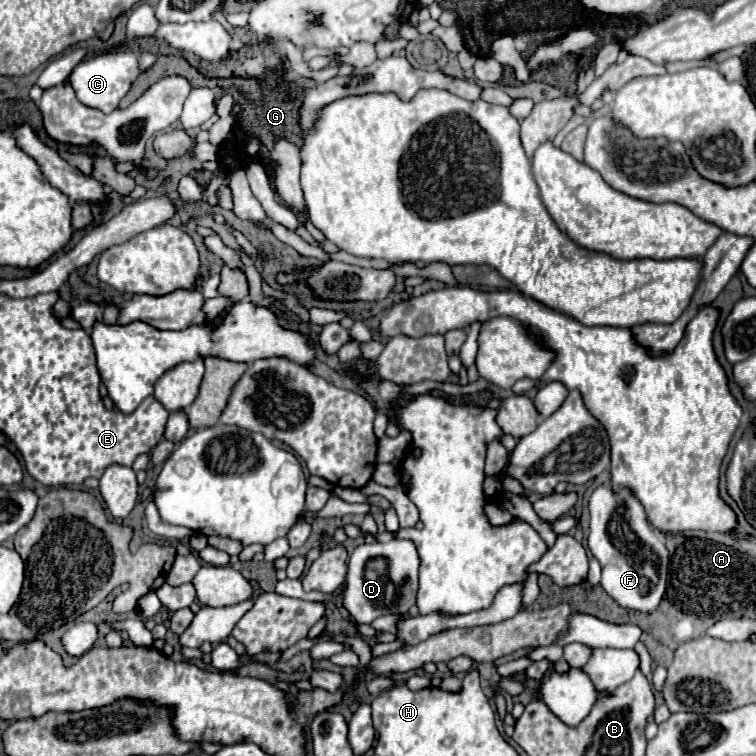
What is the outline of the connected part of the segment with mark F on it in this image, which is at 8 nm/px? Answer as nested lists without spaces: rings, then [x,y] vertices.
[[[598,487],[592,493],[588,547],[602,565],[600,585],[620,607],[650,613],[660,605],[666,593],[670,565],[664,533],[648,523],[644,507],[628,489],[614,493],[610,487]]]

